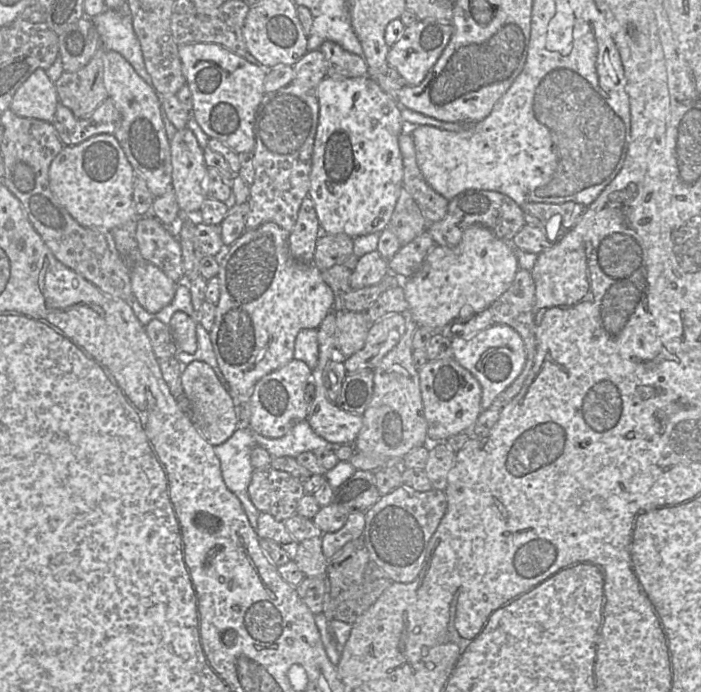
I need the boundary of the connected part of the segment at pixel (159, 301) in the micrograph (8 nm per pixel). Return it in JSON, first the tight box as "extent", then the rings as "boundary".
{"extent":[130,260,178,313],"boundary":[[[138,260],[132,264],[130,279],[133,299],[151,313],[167,306],[178,287],[178,283],[146,260]]]}

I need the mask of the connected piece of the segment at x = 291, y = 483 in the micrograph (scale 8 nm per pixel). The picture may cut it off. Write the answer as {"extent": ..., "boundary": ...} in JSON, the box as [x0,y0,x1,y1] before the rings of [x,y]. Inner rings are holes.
{"extent":[248,465,306,522],"boundary":[[[269,465],[254,470],[248,495],[260,512],[284,522],[296,515],[298,502],[306,493],[303,480]]]}

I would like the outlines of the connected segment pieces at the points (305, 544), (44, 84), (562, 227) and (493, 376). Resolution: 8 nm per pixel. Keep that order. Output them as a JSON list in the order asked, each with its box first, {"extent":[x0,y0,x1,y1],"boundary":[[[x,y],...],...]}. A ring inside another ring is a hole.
[{"extent":[292,537,328,578],"boundary":[[[314,537],[299,543],[292,552],[292,561],[306,578],[325,577],[328,560],[322,552],[322,538]]]},{"extent":[9,70,58,122],"boundary":[[[35,70],[14,94],[9,110],[17,116],[52,122],[58,95],[45,70]]]},{"extent":[522,202,586,241],"boundary":[[[530,202],[522,210],[525,223],[541,229],[549,240],[560,241],[579,222],[586,207],[575,202]]]},{"extent":[451,323,527,409],"boundary":[[[493,323],[476,334],[451,339],[453,358],[478,380],[482,389],[482,409],[488,409],[525,367],[527,354],[521,336],[508,325]]]}]

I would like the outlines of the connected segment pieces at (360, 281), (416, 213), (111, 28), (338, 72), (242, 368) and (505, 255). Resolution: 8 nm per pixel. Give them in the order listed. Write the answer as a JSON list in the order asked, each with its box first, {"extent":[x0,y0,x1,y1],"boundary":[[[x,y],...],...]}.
[{"extent":[350,251,390,288],"boundary":[[[378,251],[361,256],[350,276],[350,286],[361,288],[377,284],[390,273],[388,260],[384,259]]]},{"extent":[387,189,428,246],"boundary":[[[402,189],[387,229],[391,230],[404,246],[419,234],[428,231],[428,226],[417,203]]]},{"extent":[90,4,151,85],"boundary":[[[126,4],[120,10],[106,8],[104,12],[90,19],[100,36],[101,47],[121,54],[135,72],[151,85],[151,77],[146,70],[141,45],[134,33]]]},{"extent":[319,41,368,76],"boundary":[[[332,41],[323,42],[319,50],[325,57],[329,76],[367,76],[368,66],[363,56],[354,55]]]},{"extent":[208,222,335,427],"boundary":[[[273,222],[245,229],[237,240],[215,256],[219,263],[216,278],[220,295],[215,304],[213,325],[208,332],[219,370],[236,405],[241,427],[248,427],[254,386],[262,377],[294,359],[297,335],[302,330],[317,329],[320,326],[326,315],[333,310],[335,295],[320,270],[311,263],[295,259],[289,249],[288,232]]]},{"extent":[403,224,519,329],"boundary":[[[478,224],[469,226],[456,246],[435,245],[420,268],[403,283],[408,318],[418,327],[442,329],[456,318],[468,317],[489,308],[511,286],[519,270],[515,249],[510,241],[499,239],[492,231]]]}]

